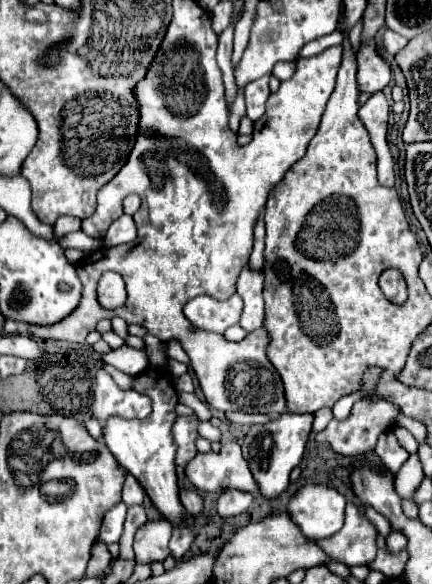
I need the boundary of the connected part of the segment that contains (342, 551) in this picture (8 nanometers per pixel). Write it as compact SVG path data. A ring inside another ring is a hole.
M348 504L344 528L326 540L320 540L318 546L322 546L322 550L336 562L344 562L348 566L370 564L378 552L376 536L378 530L370 518L360 514L356 504Z

